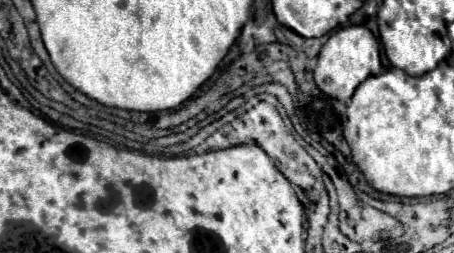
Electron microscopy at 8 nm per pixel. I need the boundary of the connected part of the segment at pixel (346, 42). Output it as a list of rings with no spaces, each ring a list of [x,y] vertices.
[[[346,26],[336,30],[322,46],[318,54],[318,64],[314,68],[314,82],[326,96],[348,102],[354,90],[358,88],[358,84],[362,84],[368,76],[380,72],[382,72],[382,64],[380,64],[378,40],[364,26]]]

